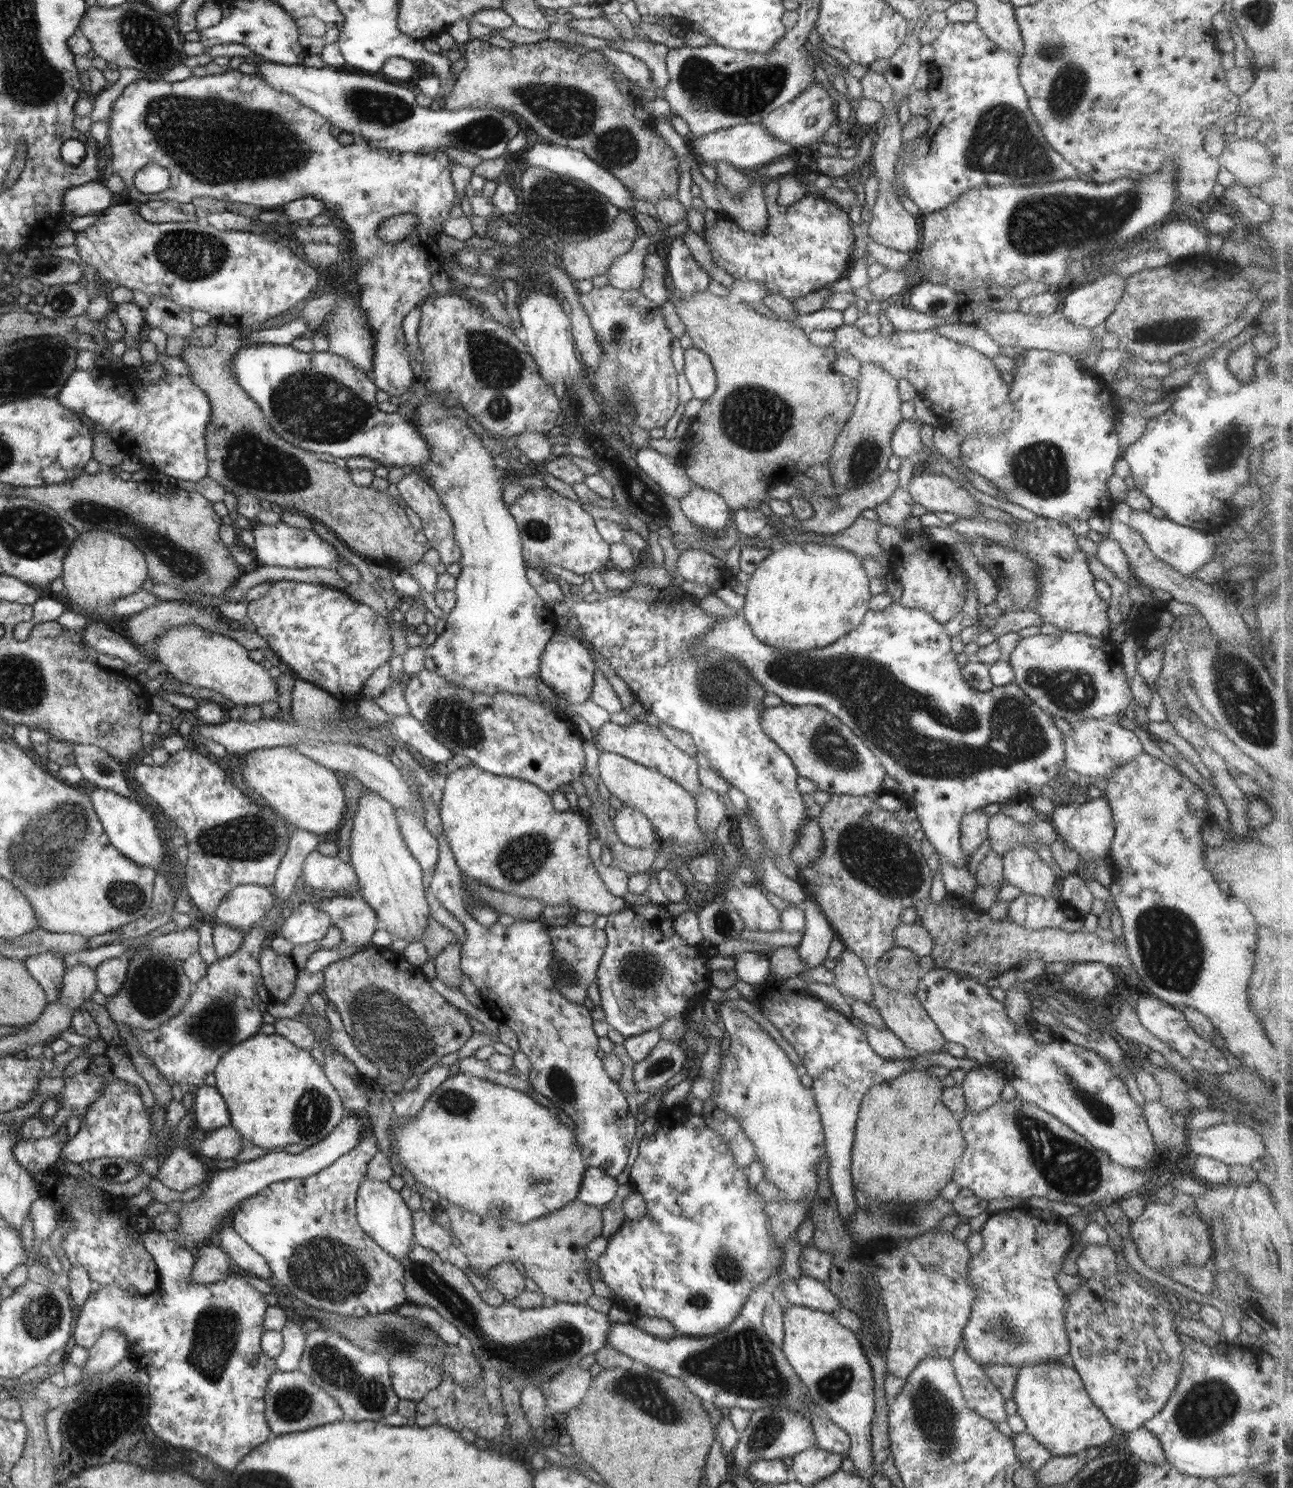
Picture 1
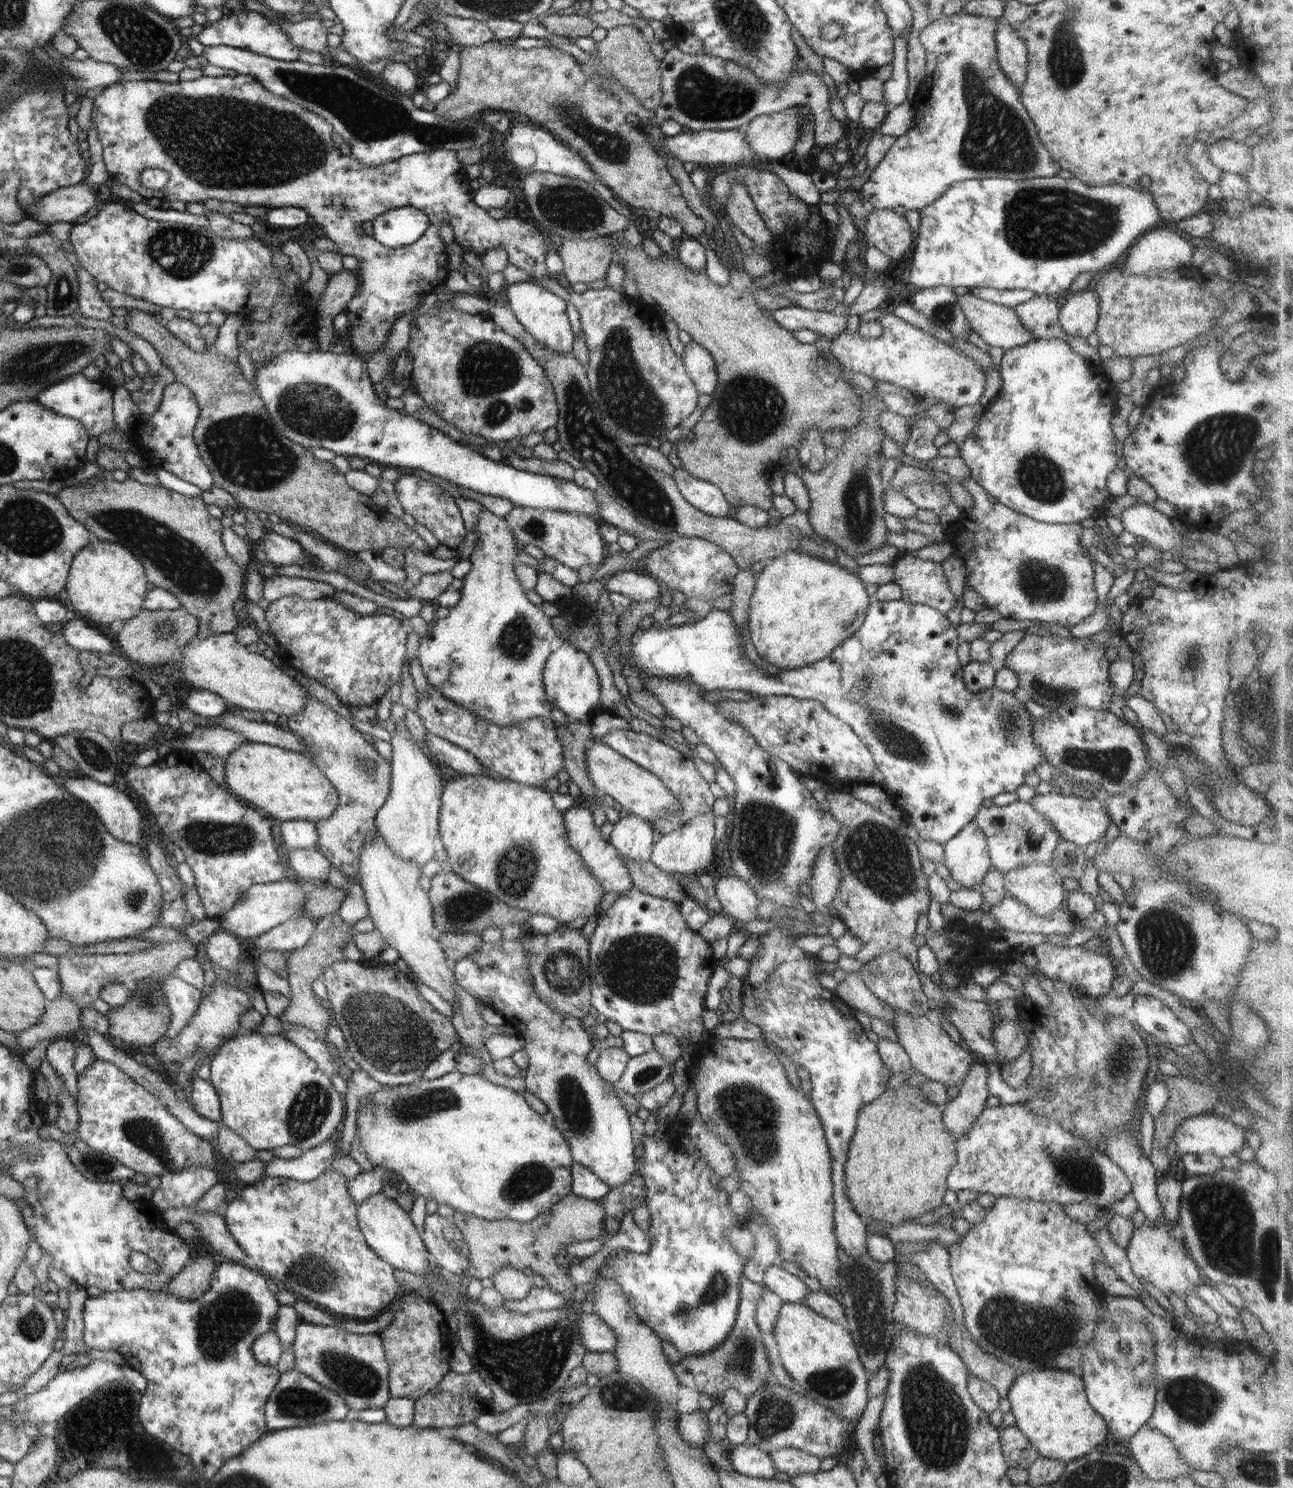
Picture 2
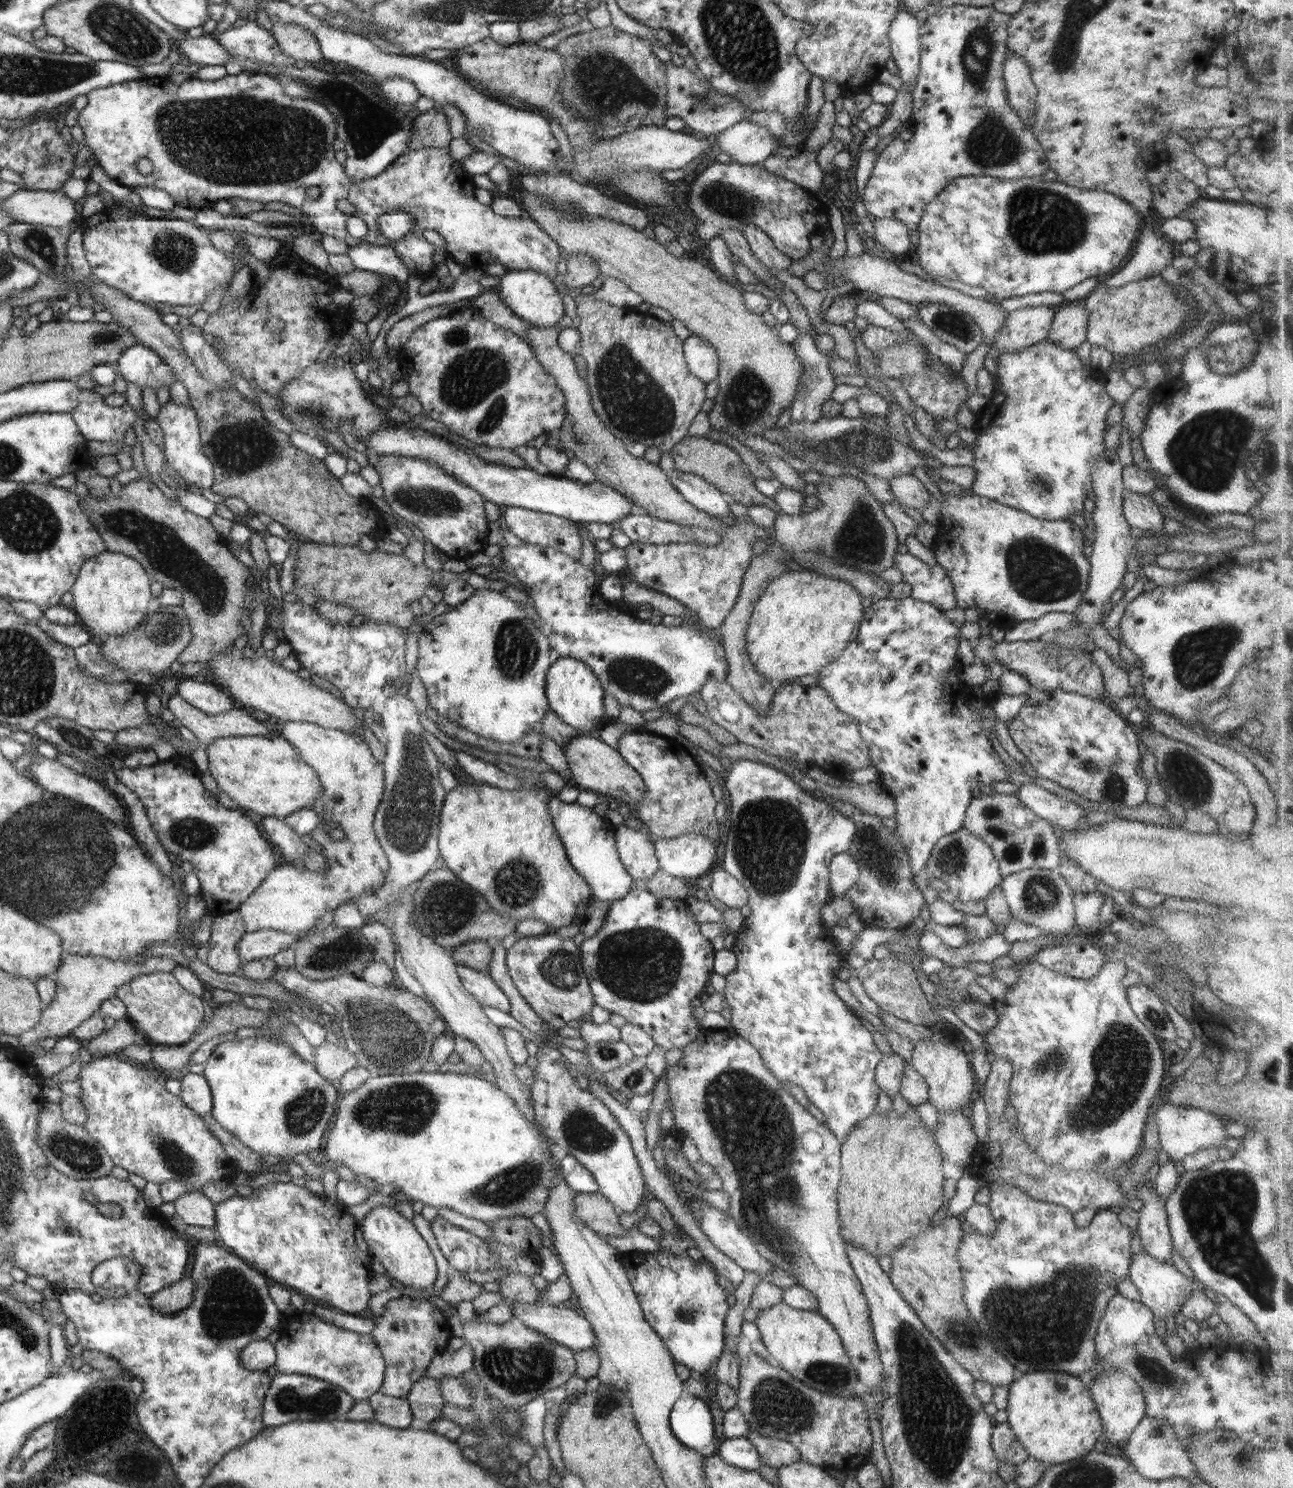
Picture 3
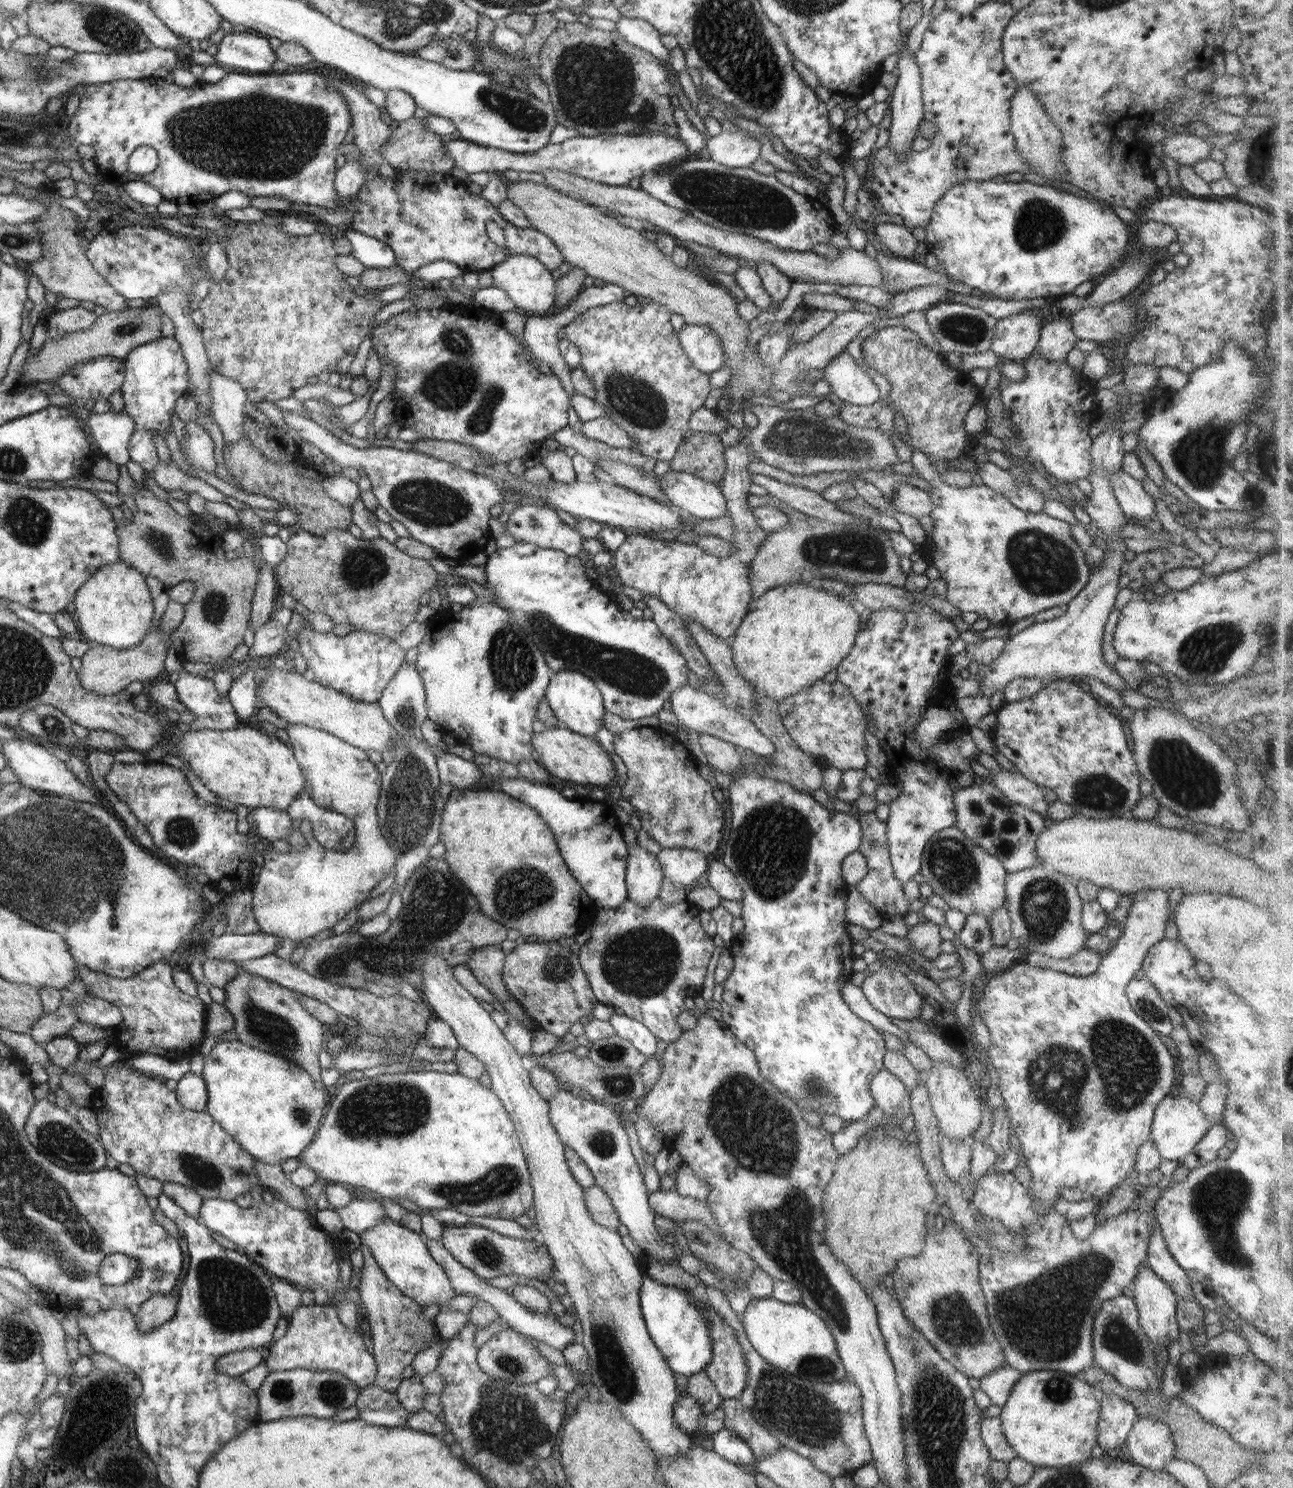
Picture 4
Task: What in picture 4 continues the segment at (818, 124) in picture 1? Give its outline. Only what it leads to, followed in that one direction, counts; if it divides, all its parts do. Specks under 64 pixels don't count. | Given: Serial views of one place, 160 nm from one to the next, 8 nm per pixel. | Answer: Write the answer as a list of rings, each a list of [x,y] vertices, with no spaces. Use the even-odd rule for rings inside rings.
[[[722,131],[720,134],[708,137],[706,150],[710,153],[710,160],[732,168],[750,168],[752,163],[760,156],[762,138],[752,133],[746,135],[743,131]]]

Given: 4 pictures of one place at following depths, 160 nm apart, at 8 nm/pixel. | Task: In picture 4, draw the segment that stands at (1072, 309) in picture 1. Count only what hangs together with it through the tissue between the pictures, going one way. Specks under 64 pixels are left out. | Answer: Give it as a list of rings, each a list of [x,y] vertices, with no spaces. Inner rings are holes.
[[[1064,317],[1046,323],[1041,328],[1035,352],[1039,352],[1046,360],[1062,362],[1068,352],[1075,347],[1076,335],[1071,330],[1069,318]]]

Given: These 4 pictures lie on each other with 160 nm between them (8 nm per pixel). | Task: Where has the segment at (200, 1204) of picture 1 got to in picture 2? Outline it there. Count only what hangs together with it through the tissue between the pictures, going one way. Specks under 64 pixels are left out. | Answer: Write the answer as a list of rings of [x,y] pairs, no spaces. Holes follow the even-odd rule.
[[[330,1139],[320,1146],[304,1150],[300,1157],[294,1160],[275,1156],[272,1160],[266,1162],[263,1177],[286,1177],[296,1179],[298,1182],[312,1182],[332,1165],[338,1154],[336,1144],[337,1142],[334,1142],[334,1139]]]

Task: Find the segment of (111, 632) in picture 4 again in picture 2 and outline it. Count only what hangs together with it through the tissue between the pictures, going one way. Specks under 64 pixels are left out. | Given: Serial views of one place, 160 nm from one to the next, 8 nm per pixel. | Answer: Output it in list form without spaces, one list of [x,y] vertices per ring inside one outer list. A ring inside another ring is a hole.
[[[91,535],[91,544],[77,554],[70,566],[66,582],[68,597],[66,603],[78,614],[79,618],[96,624],[111,626],[130,621],[146,605],[144,594],[148,590],[148,580],[144,574],[144,564],[123,544],[114,544]]]

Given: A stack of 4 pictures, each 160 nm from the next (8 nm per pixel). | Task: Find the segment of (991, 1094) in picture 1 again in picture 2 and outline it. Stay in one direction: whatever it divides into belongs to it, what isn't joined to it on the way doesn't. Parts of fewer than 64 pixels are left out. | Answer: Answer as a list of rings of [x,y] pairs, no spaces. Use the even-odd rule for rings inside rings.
[[[972,1064],[956,1097],[942,1107],[944,1126],[956,1140],[972,1128],[986,1108],[988,1075],[985,1064]]]

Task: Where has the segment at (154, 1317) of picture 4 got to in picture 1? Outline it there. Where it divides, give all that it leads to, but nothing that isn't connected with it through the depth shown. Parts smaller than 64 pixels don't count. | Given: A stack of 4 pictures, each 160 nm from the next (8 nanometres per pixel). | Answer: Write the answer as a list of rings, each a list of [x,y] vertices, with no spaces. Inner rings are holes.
[[[199,1245],[197,1261],[191,1277],[197,1284],[210,1284],[224,1280],[232,1274],[232,1258],[221,1246]]]

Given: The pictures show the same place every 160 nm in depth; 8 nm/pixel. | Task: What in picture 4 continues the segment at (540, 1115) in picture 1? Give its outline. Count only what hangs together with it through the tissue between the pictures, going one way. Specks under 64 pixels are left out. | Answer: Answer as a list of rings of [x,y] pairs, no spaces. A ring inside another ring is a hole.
[[[426,1069],[408,1073],[381,1074],[376,1077],[362,1077],[357,1080],[340,1082],[334,1089],[334,1096],[327,1106],[325,1121],[317,1130],[314,1140],[301,1152],[300,1165],[308,1166],[314,1170],[317,1178],[323,1182],[346,1184],[351,1189],[360,1186],[366,1188],[382,1198],[390,1198],[395,1202],[404,1199],[415,1202],[425,1211],[452,1208],[466,1216],[490,1216],[494,1218],[508,1218],[514,1220],[516,1216],[525,1214],[533,1205],[534,1190],[530,1184],[530,1171],[525,1154],[519,1144],[519,1138],[509,1114],[504,1110],[502,1101],[488,1089],[480,1084],[478,1079],[468,1078],[460,1073],[448,1073]]]

